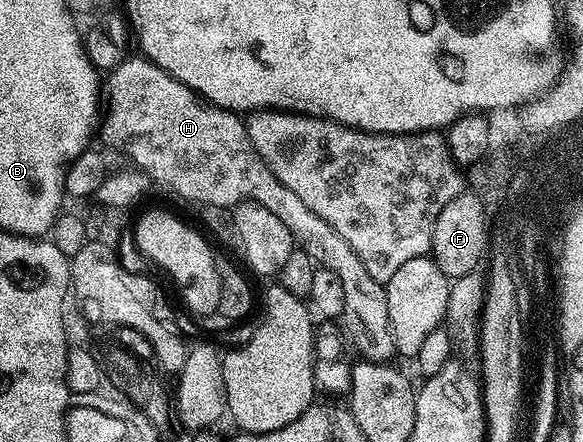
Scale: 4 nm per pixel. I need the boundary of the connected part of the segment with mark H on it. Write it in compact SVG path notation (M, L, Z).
M144 56L126 57L125 61L120 62L115 69L108 71L107 74L107 98L109 94L109 111L103 114L103 130L105 126L105 134L117 146L126 146L129 154L133 157L132 165L140 170L142 174L153 178L165 190L170 190L173 194L178 194L181 198L186 198L189 202L197 202L198 207L205 205L219 205L228 208L236 207L238 202L248 200L257 202L263 208L267 208L267 212L271 212L280 222L287 227L287 232L291 232L293 237L293 245L298 250L307 252L307 256L311 256L311 260L316 262L318 267L323 270L335 272L335 276L339 276L339 280L343 280L343 312L341 313L340 325L345 325L344 333L347 335L348 341L353 341L355 349L361 353L360 357L366 362L376 362L378 364L392 363L395 358L397 349L395 348L395 340L391 336L391 320L387 316L387 292L385 291L385 283L375 280L375 276L371 276L371 272L367 272L367 268L363 268L363 260L359 260L359 256L355 256L355 252L351 252L351 244L347 244L347 240L343 240L343 236L339 236L339 232L335 232L335 228L331 228L331 224L327 224L327 220L323 220L321 216L315 216L315 212L311 212L311 208L307 208L307 204L303 204L303 200L299 200L299 196L295 196L295 192L291 192L291 188L287 188L287 184L279 184L279 180L275 176L275 172L271 172L271 168L267 168L265 161L259 156L259 152L255 152L255 148L249 139L249 133L242 121L234 111L224 110L218 106L213 106L209 102L202 100L191 88L187 88L187 84L183 84L179 80L167 73L163 68L159 68L154 62L149 61Z

